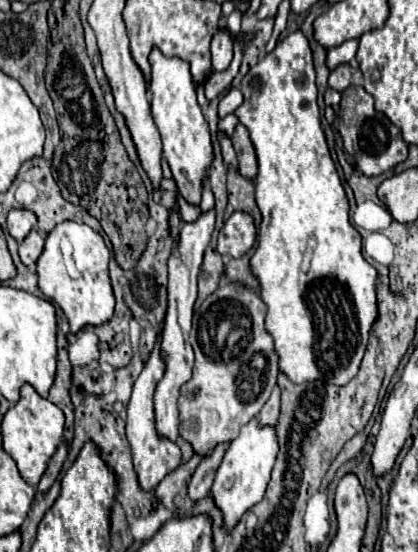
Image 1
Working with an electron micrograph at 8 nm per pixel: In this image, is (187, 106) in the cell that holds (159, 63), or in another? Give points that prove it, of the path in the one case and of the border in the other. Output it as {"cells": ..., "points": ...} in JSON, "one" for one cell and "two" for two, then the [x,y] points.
{"cells":"one","points":[[183,91],[183,105]]}

